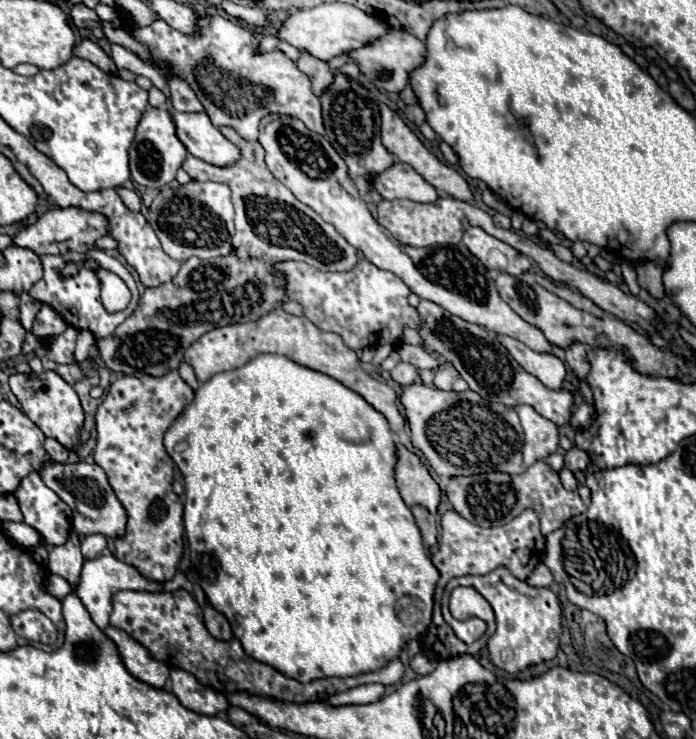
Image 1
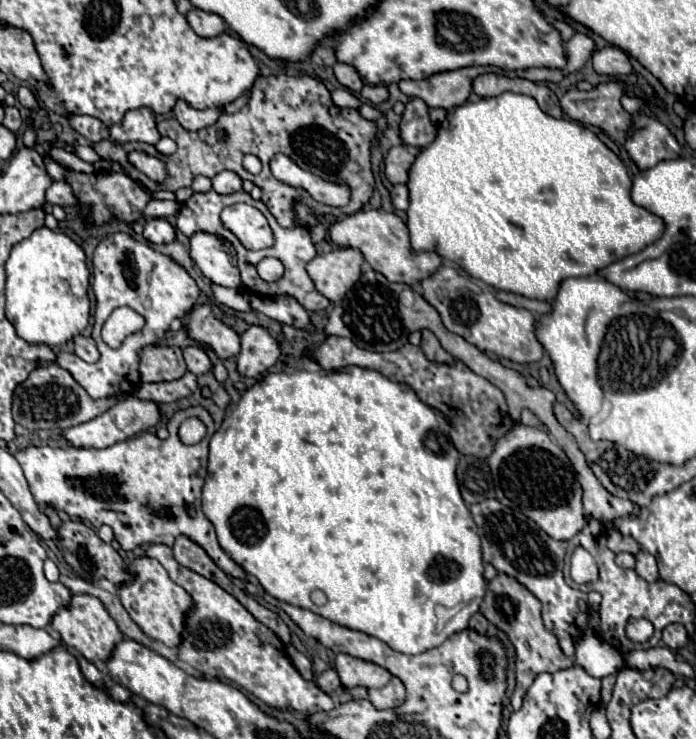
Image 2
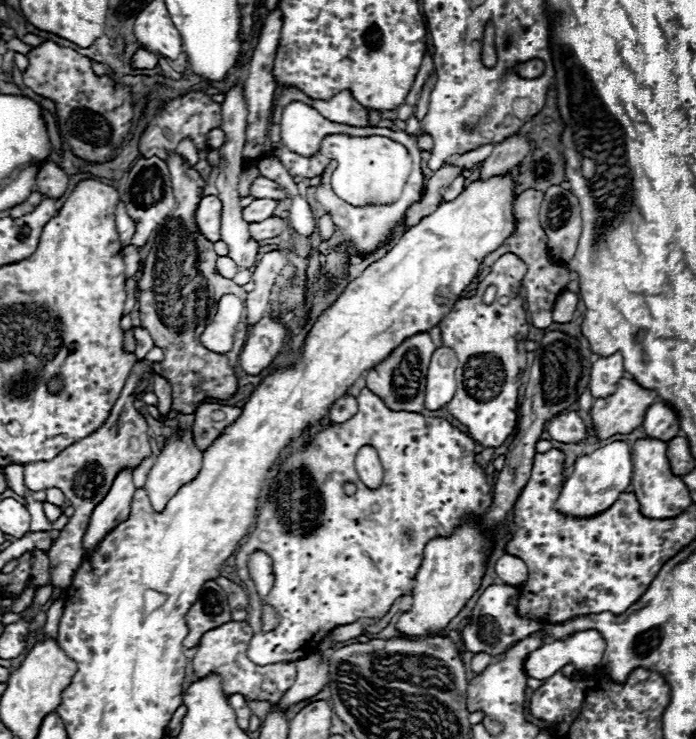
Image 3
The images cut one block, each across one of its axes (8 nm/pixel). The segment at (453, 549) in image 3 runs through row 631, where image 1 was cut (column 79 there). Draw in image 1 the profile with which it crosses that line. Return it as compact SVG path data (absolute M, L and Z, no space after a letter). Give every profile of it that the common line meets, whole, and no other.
M48 370L48 372L42 372L40 376L12 374L10 388L16 394L16 398L20 400L24 414L44 432L44 436L58 440L68 450L72 450L80 444L80 430L84 426L84 410L82 410L80 398L74 392L74 388L70 384L66 384L56 372Z

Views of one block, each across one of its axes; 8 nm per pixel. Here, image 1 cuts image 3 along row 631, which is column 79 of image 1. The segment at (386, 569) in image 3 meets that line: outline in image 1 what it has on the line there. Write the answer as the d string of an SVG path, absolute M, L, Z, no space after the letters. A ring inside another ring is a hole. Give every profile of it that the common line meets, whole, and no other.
M92 248L90 252L84 252L84 254L78 254L78 252L66 252L66 254L58 254L58 256L46 254L46 256L42 256L42 266L44 266L44 276L42 276L40 282L36 282L36 284L30 288L28 294L30 294L32 298L36 298L38 302L48 304L50 308L54 308L54 310L64 318L64 322L70 324L70 326L74 326L76 330L90 330L90 332L94 334L96 342L112 336L112 332L134 312L134 308L136 308L136 304L138 304L138 288L136 288L136 280L134 280L134 276L130 274L130 270L128 270L124 264L120 264L116 258L104 254L104 252L98 250L98 248ZM66 260L72 260L72 262L96 260L100 268L104 268L104 270L108 270L108 272L114 272L118 278L122 278L122 280L126 282L126 286L130 288L130 292L132 292L132 300L130 300L128 308L126 308L124 312L118 312L118 314L108 314L108 312L104 310L104 306L102 306L102 302L100 302L100 280L98 280L98 276L96 276L96 272L90 270L90 268L82 268L78 276L62 280L62 278L58 276L58 270L62 268L62 264L64 264Z

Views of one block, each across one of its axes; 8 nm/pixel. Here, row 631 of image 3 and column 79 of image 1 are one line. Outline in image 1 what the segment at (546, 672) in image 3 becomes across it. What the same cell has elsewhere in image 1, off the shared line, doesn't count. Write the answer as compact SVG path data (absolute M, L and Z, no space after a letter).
M104 554L104 556L98 556L94 560L86 560L84 564L84 572L90 572L92 578L86 578L82 580L82 586L76 588L76 594L80 596L80 600L84 602L84 606L88 608L94 624L102 630L108 628L108 616L110 616L110 602L112 602L112 594L118 592L118 590L138 590L138 592L160 592L164 590L162 584L154 582L154 580L148 580L144 578L138 568L130 566L130 564L124 564L122 560L118 560L114 554Z

